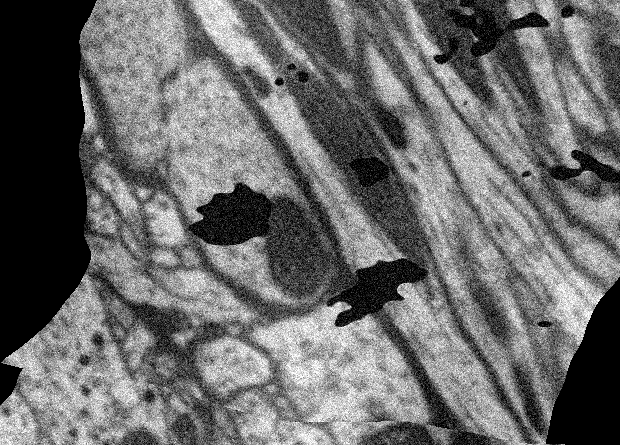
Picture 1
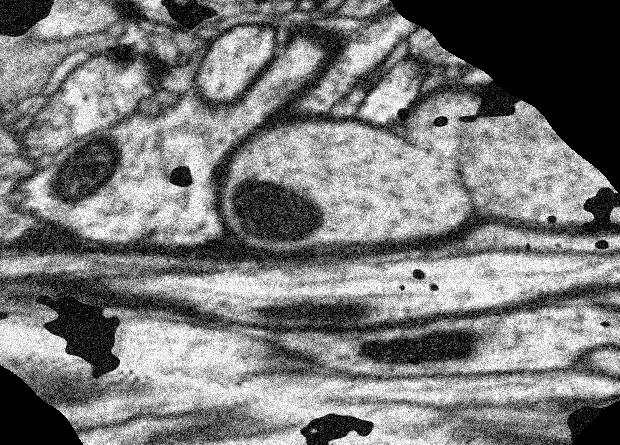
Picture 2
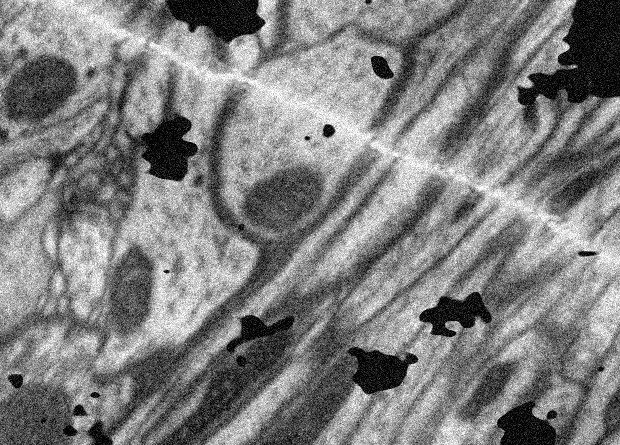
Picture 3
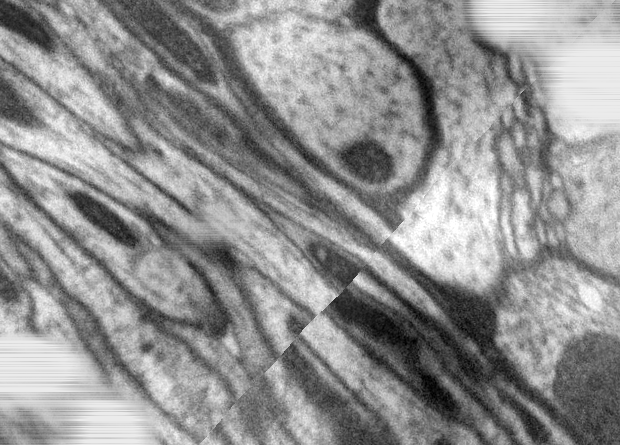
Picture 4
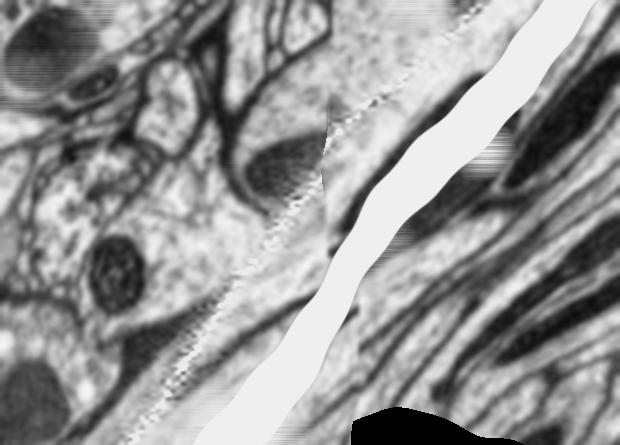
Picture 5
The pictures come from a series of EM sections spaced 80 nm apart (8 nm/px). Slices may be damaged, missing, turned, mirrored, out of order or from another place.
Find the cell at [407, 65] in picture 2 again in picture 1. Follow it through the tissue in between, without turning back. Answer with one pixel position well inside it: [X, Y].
[165, 224]

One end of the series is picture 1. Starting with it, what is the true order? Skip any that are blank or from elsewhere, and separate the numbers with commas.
1, 5, 2, 3, 4

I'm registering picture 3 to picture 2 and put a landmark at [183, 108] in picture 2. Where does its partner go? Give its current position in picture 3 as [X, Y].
[155, 189]

